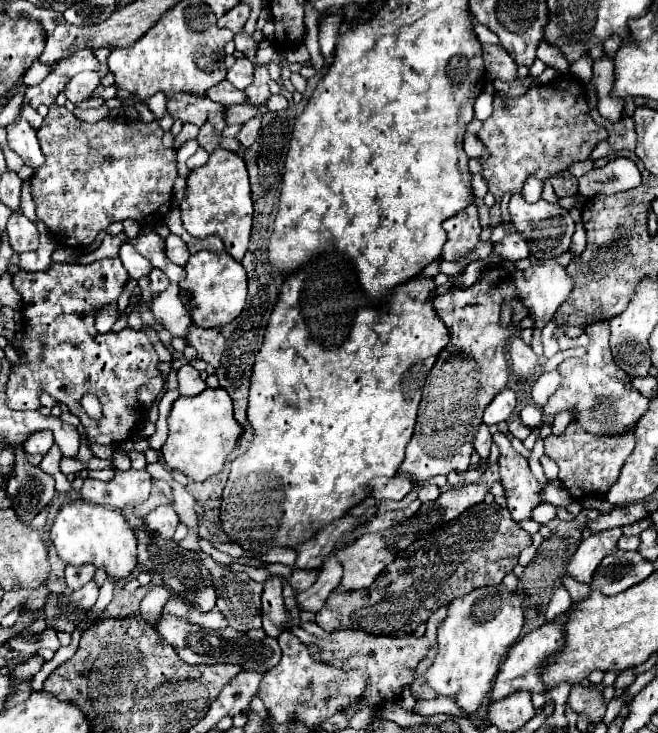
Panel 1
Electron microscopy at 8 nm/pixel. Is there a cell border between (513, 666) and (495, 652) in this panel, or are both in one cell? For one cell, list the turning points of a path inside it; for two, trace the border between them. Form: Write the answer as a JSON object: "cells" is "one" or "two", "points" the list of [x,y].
{"cells":"two","points":[[487,701],[492,692],[493,682],[500,670],[500,665],[505,661],[506,653],[522,637]]}

